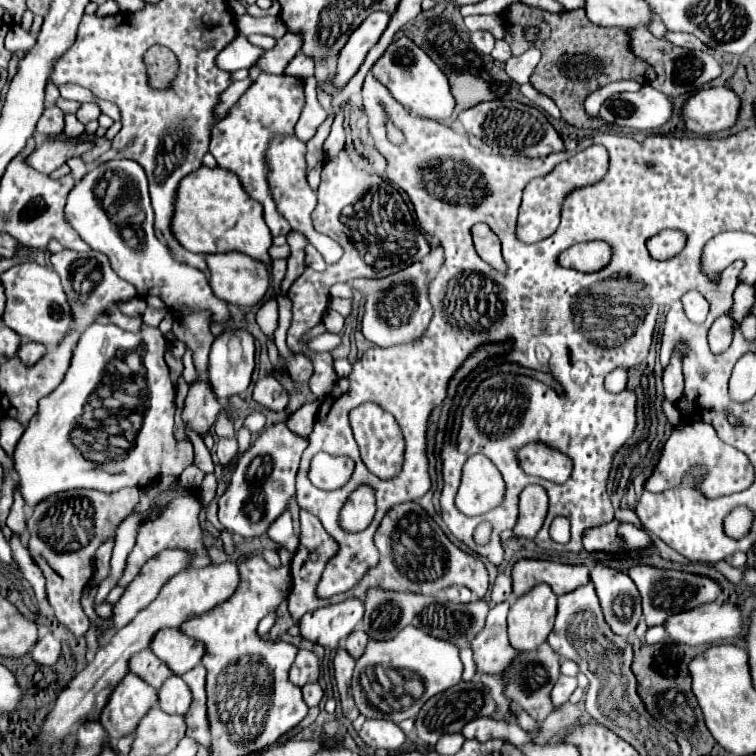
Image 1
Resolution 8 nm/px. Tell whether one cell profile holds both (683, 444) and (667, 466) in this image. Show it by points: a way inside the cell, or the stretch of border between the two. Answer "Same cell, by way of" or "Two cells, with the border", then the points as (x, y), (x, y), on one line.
Same cell, by way of (671, 456)

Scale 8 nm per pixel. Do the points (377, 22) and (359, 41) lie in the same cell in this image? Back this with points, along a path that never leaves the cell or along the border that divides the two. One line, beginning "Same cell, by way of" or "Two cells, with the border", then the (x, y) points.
Same cell, by way of (369, 31)

